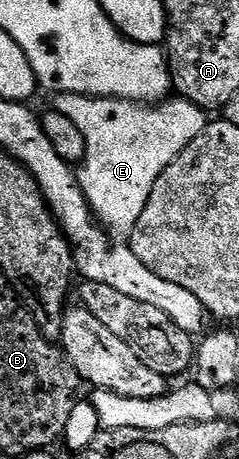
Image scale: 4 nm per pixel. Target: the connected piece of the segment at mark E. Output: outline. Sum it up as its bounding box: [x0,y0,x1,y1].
[53,94,208,239]

